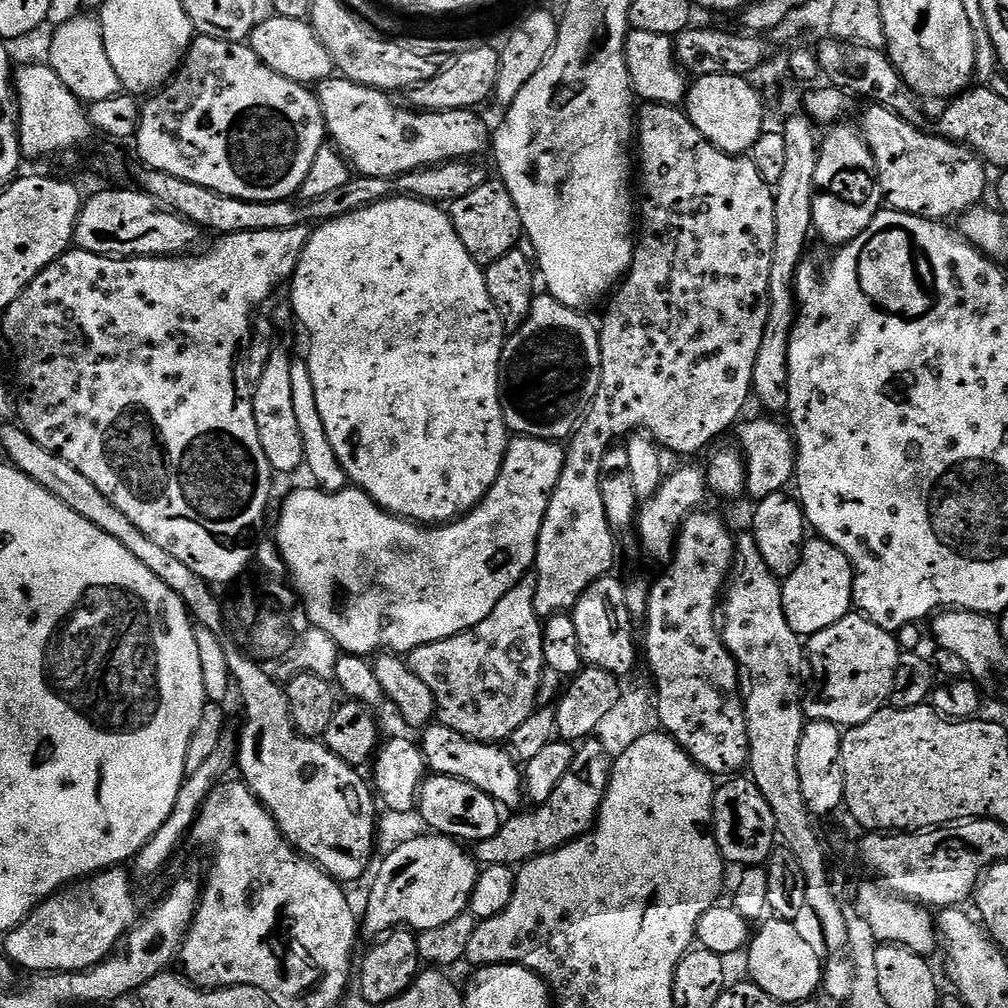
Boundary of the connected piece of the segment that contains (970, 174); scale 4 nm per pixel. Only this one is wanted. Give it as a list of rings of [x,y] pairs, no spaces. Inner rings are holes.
[[[873,103],[868,106],[868,109],[864,112],[864,124],[862,123],[862,135],[864,141],[868,143],[868,148],[874,154],[874,162],[876,163],[876,177],[880,180],[880,189],[884,192],[884,200],[886,201],[889,209],[897,212],[905,212],[906,214],[914,214],[915,216],[925,216],[928,220],[935,220],[937,222],[947,221],[947,216],[953,216],[953,218],[959,217],[961,214],[968,211],[970,208],[977,207],[981,203],[980,200],[984,196],[984,191],[989,191],[990,180],[988,184],[988,172],[989,169],[986,167],[985,161],[981,160],[971,148],[954,140],[949,140],[939,134],[933,134],[931,136],[928,132],[923,132],[920,128],[915,128],[911,119],[899,116],[898,113],[892,112],[888,108],[883,108],[878,103]]]

